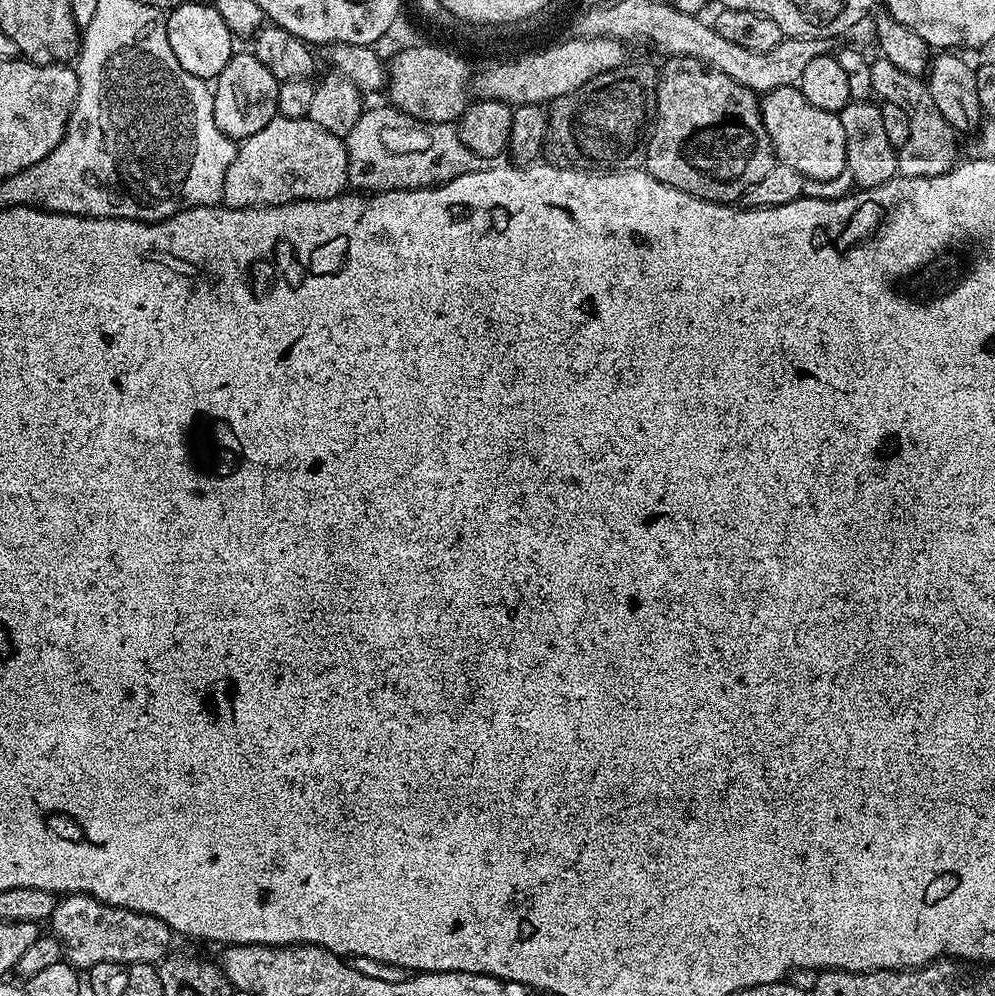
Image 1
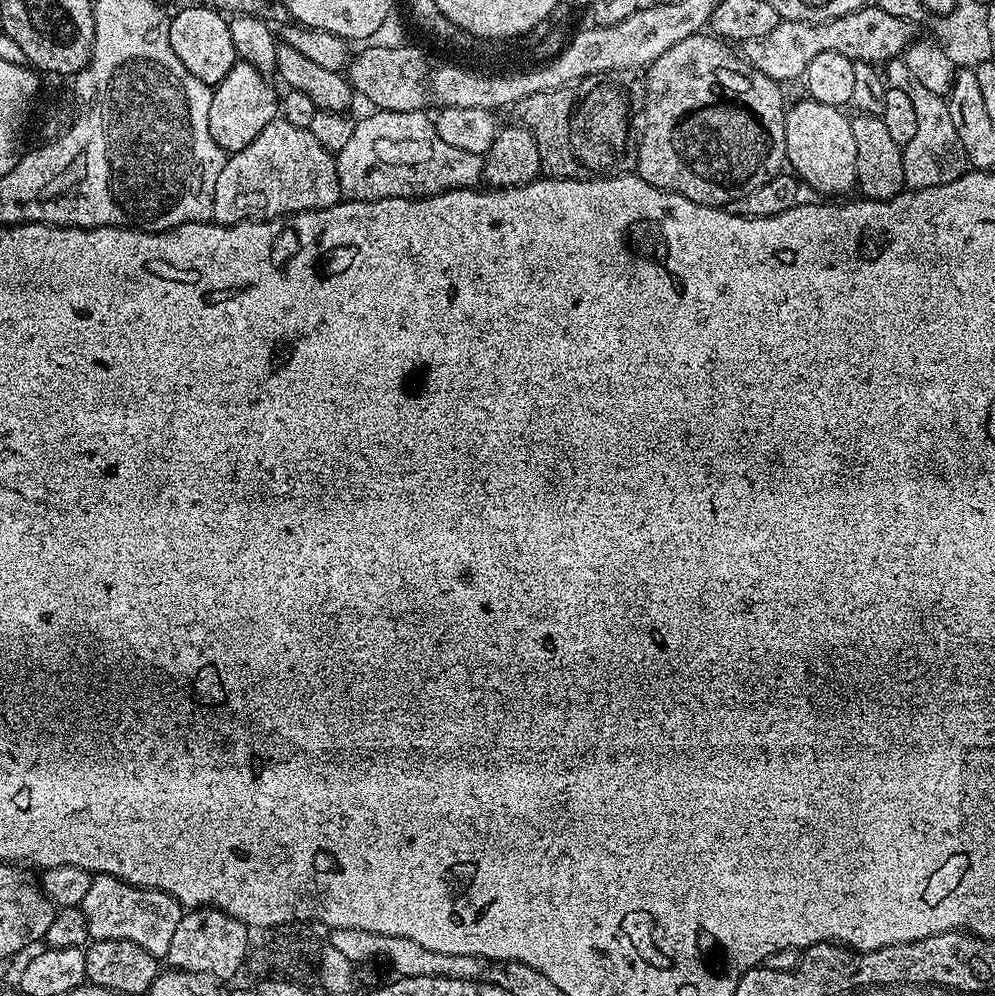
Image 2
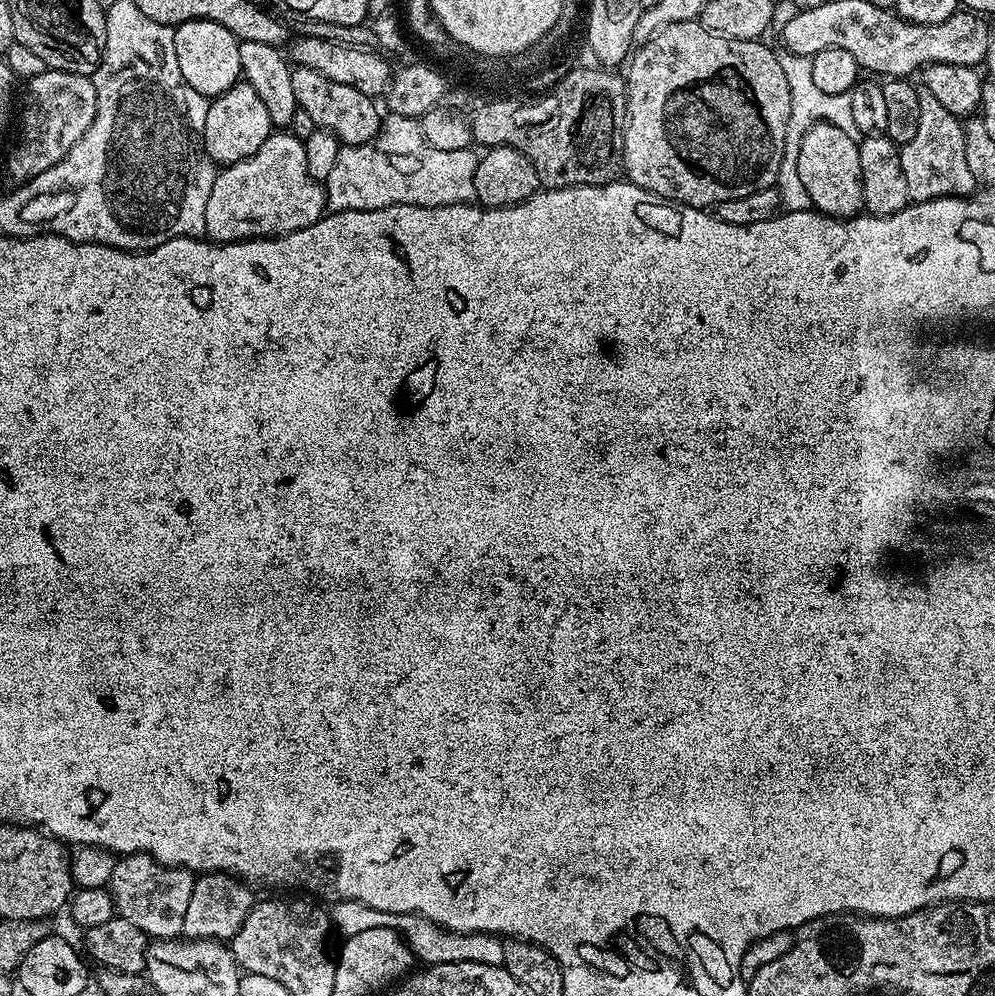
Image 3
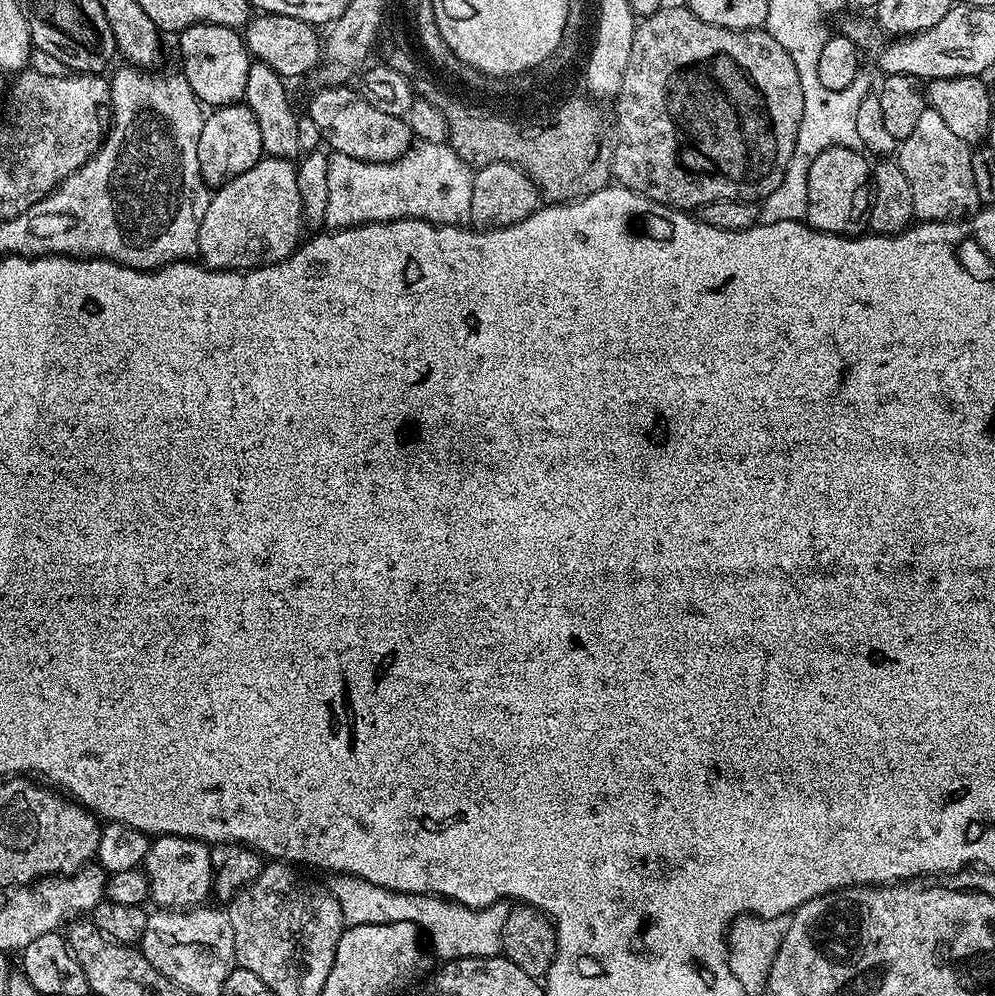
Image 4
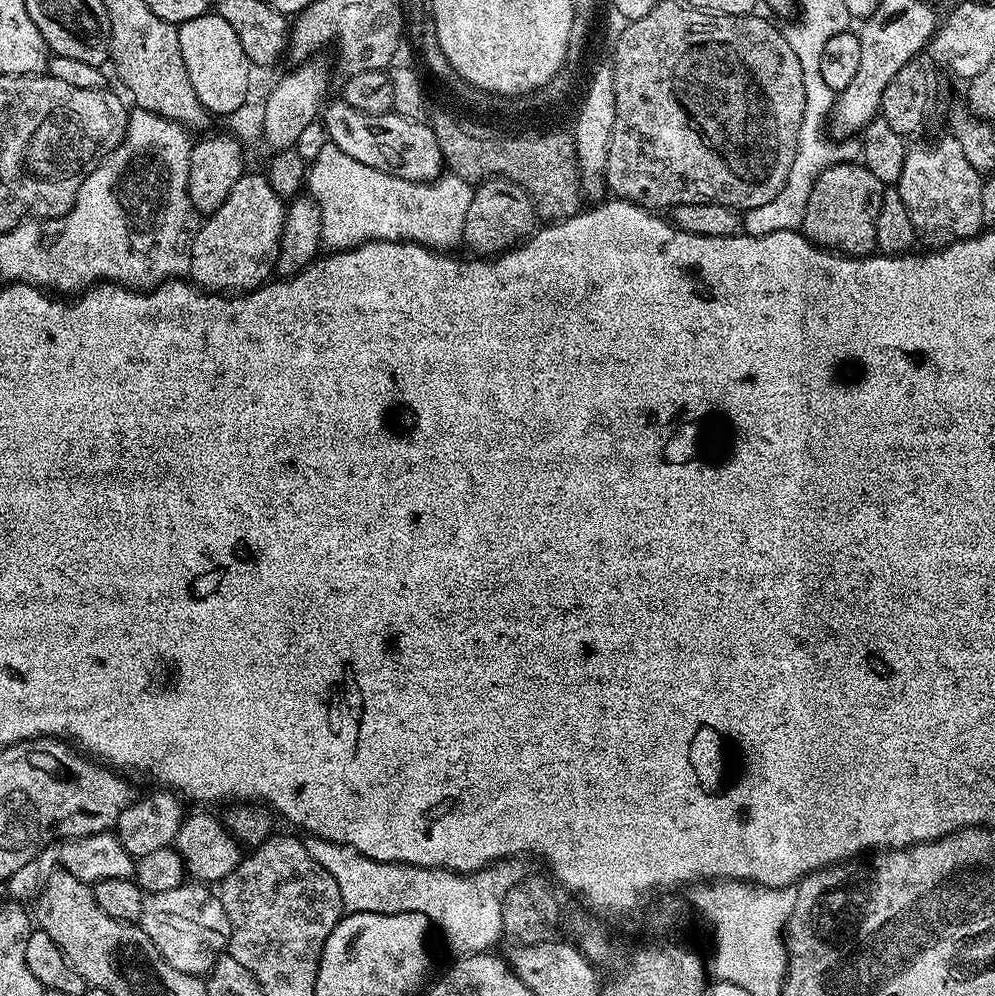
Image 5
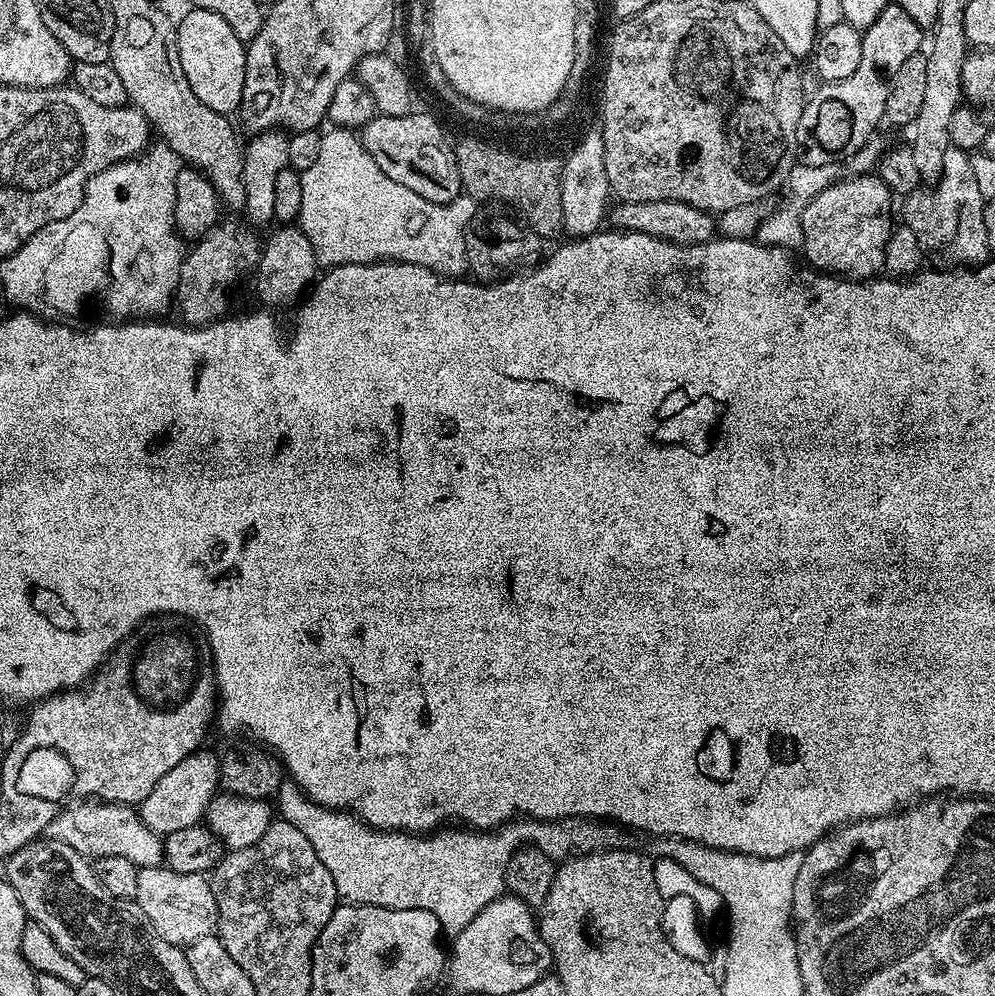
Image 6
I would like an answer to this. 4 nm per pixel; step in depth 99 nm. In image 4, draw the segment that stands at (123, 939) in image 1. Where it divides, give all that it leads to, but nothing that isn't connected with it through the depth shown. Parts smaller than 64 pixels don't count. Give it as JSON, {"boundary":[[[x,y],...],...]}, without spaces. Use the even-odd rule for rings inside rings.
{"boundary":[[[157,836],[151,841],[144,855],[144,862],[142,865],[142,871],[148,878],[148,895],[150,897],[151,903],[156,903],[155,907],[160,910],[187,910],[194,908],[205,903],[204,899],[209,899],[210,893],[212,891],[212,848],[205,844],[202,840],[191,840],[185,836]]]}

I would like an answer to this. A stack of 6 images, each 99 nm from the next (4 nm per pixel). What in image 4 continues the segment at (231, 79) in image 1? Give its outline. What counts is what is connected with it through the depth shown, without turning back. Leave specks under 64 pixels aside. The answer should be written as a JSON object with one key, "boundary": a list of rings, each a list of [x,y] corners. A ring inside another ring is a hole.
{"boundary":[[[228,104],[224,108],[211,109],[204,117],[202,134],[198,134],[198,166],[209,189],[220,188],[238,174],[250,170],[264,156],[262,134],[258,130],[258,118],[248,105]]]}

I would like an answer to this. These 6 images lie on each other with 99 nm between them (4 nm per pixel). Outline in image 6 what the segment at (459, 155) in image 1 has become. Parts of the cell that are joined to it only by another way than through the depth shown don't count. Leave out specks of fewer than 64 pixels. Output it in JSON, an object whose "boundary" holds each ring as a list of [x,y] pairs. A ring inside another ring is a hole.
{"boundary":[[[335,126],[329,129],[320,137],[322,151],[314,161],[314,166],[300,173],[302,210],[298,227],[306,234],[306,238],[310,238],[317,261],[324,266],[395,262],[429,268],[445,278],[463,277],[468,272],[464,232],[477,215],[478,202],[463,194],[448,204],[426,202],[426,198],[414,194],[414,190],[406,190],[406,186],[398,186],[394,178],[382,174],[382,166],[374,162],[355,131]]]}

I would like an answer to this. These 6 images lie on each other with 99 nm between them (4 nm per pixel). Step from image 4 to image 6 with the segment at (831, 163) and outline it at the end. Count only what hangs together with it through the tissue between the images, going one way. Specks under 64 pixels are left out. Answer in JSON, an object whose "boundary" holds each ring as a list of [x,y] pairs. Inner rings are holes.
{"boundary":[[[852,174],[823,188],[802,214],[805,261],[817,272],[841,278],[875,277],[884,267],[886,242],[894,227],[892,200],[894,194],[876,174]]]}

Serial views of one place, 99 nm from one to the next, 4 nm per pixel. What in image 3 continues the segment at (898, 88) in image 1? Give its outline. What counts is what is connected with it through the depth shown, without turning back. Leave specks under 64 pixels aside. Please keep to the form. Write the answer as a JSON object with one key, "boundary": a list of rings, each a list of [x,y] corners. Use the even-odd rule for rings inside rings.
{"boundary":[[[921,87],[918,130],[914,138],[900,148],[906,186],[910,186],[910,201],[933,200],[943,196],[971,196],[978,185],[966,162],[964,125],[961,117],[950,114],[930,90]]]}

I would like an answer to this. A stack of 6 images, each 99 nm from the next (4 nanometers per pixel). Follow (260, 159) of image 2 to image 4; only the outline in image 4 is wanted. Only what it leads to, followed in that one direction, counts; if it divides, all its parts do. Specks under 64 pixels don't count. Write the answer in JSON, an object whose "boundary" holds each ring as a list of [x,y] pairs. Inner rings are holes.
{"boundary":[[[262,158],[254,166],[250,166],[250,170],[238,174],[230,182],[226,182],[223,186],[212,192],[212,200],[206,206],[206,218],[202,218],[202,226],[198,230],[198,256],[204,267],[215,268],[217,270],[247,270],[258,268],[265,264],[277,264],[278,262],[287,260],[289,254],[300,247],[302,237],[305,235],[303,232],[306,232],[306,225],[304,222],[304,211],[302,210],[302,194],[298,194],[296,164],[290,160]]]}

